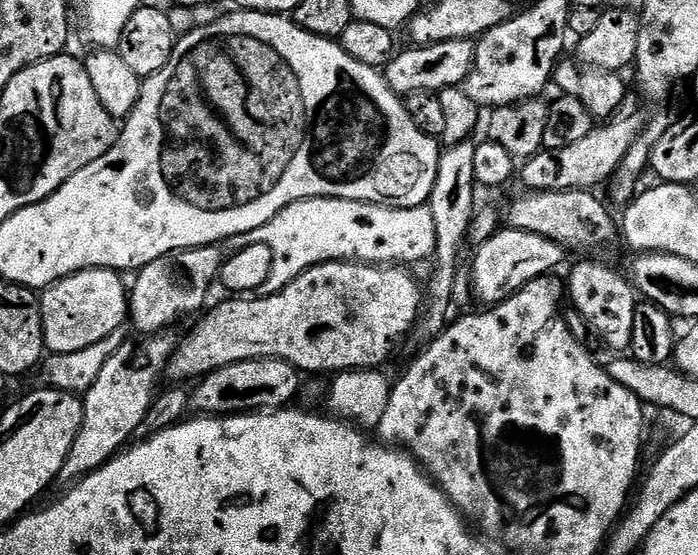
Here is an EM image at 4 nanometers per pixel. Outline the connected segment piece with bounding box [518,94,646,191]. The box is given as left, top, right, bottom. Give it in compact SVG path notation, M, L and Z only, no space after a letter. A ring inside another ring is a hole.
M625 95L622 106L601 126L593 127L586 137L574 142L574 146L550 148L523 161L519 169L519 179L524 179L524 188L538 191L570 191L572 189L592 190L595 184L611 181L616 175L622 158L634 147L646 127L641 101L635 95Z

